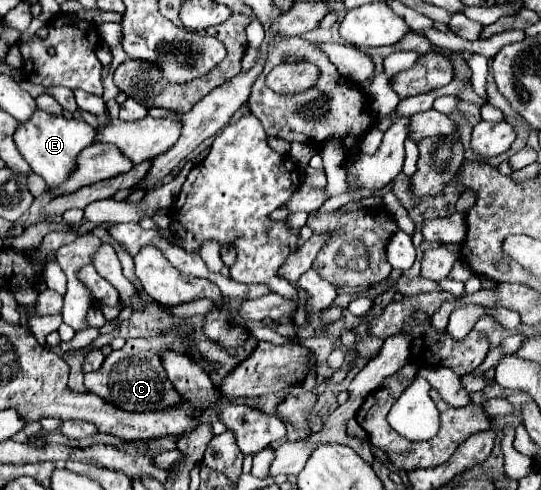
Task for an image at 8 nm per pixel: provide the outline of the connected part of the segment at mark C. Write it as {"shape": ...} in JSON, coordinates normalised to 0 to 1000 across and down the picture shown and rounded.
{"shape":[[[331,673],[301,678],[287,690],[257,690],[257,694],[235,694],[235,702],[224,714],[209,714],[187,751],[179,759],[157,763],[157,792],[190,816],[238,837],[238,841],[272,841],[272,837],[301,837],[335,816],[335,804],[320,792],[320,784],[309,780],[309,763],[294,735],[294,714],[320,710],[327,718],[346,714],[346,682],[342,690],[331,682]]]}

